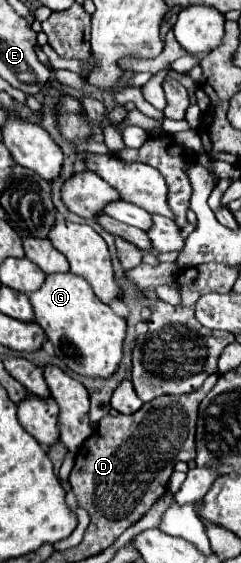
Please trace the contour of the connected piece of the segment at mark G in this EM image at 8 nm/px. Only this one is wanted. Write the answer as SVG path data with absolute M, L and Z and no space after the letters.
M72 272L48 274L44 284L28 294L36 322L44 328L46 338L54 344L56 356L76 374L106 378L116 372L122 358L122 340L126 336L126 320L100 302L90 284Z

